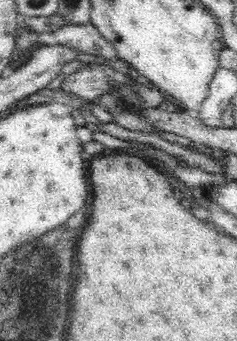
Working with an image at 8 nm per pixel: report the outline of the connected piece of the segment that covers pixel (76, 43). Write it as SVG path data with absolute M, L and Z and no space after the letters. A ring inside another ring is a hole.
M91 23L64 24L54 32L38 35L38 46L63 45L75 49L78 53L103 57L112 62L115 47L101 35L101 32Z

